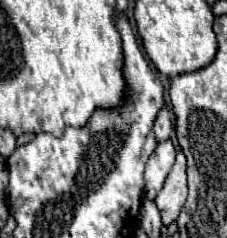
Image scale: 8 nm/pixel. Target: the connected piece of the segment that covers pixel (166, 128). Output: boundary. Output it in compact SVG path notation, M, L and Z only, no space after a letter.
M164 107L156 121L154 121L154 133L156 133L156 141L162 143L162 141L168 141L170 135L174 135L174 127L172 127L172 121L170 121L170 115L168 115L168 109Z

